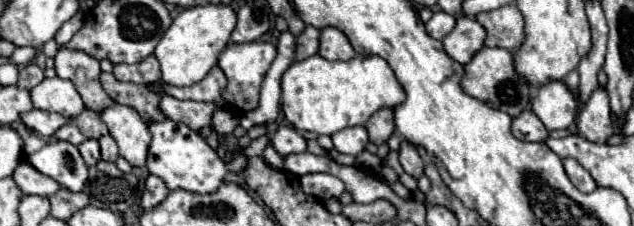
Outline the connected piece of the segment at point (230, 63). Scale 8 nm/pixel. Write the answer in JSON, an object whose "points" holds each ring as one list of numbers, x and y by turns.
{"points":[[249,42,249,44,227,44,227,48,221,52,219,56,219,68,225,72,229,86,227,86,227,100,231,104,229,110,235,112,237,116,257,108,259,104,259,90,261,90,261,82,271,66,271,62,277,56,277,48,269,42]]}

